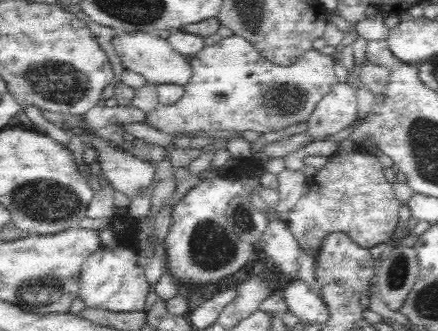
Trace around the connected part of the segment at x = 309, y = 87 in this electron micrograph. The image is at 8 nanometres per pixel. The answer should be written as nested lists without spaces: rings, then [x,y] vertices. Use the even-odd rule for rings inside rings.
[[[230,36],[214,45],[206,45],[191,58],[191,77],[184,94],[174,104],[159,104],[153,111],[145,113],[144,124],[166,134],[196,134],[207,130],[236,130],[237,132],[278,132],[294,124],[307,122],[316,106],[330,89],[338,83],[335,75],[335,59],[317,50],[306,51],[291,65],[277,65],[242,36]]]

